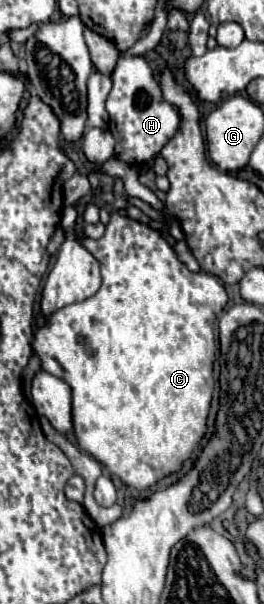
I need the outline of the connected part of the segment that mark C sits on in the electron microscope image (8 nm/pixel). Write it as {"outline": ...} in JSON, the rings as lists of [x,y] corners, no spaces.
{"outline":[[[111,216],[105,234],[99,240],[85,240],[83,246],[99,260],[101,264],[101,276],[103,284],[95,296],[91,296],[85,302],[65,306],[57,310],[51,318],[43,320],[37,318],[37,330],[35,330],[35,342],[33,348],[37,356],[41,358],[41,366],[45,372],[65,380],[73,390],[73,428],[79,446],[89,452],[93,458],[97,458],[101,464],[109,468],[111,474],[117,474],[127,486],[133,486],[137,490],[145,490],[151,484],[155,484],[159,478],[177,472],[181,464],[191,456],[195,446],[205,434],[205,422],[211,406],[213,396],[213,358],[215,358],[215,324],[216,316],[227,305],[228,296],[223,284],[211,276],[209,272],[191,272],[175,254],[175,250],[167,244],[167,240],[147,224],[141,224],[137,220],[131,220],[127,216]]]}

